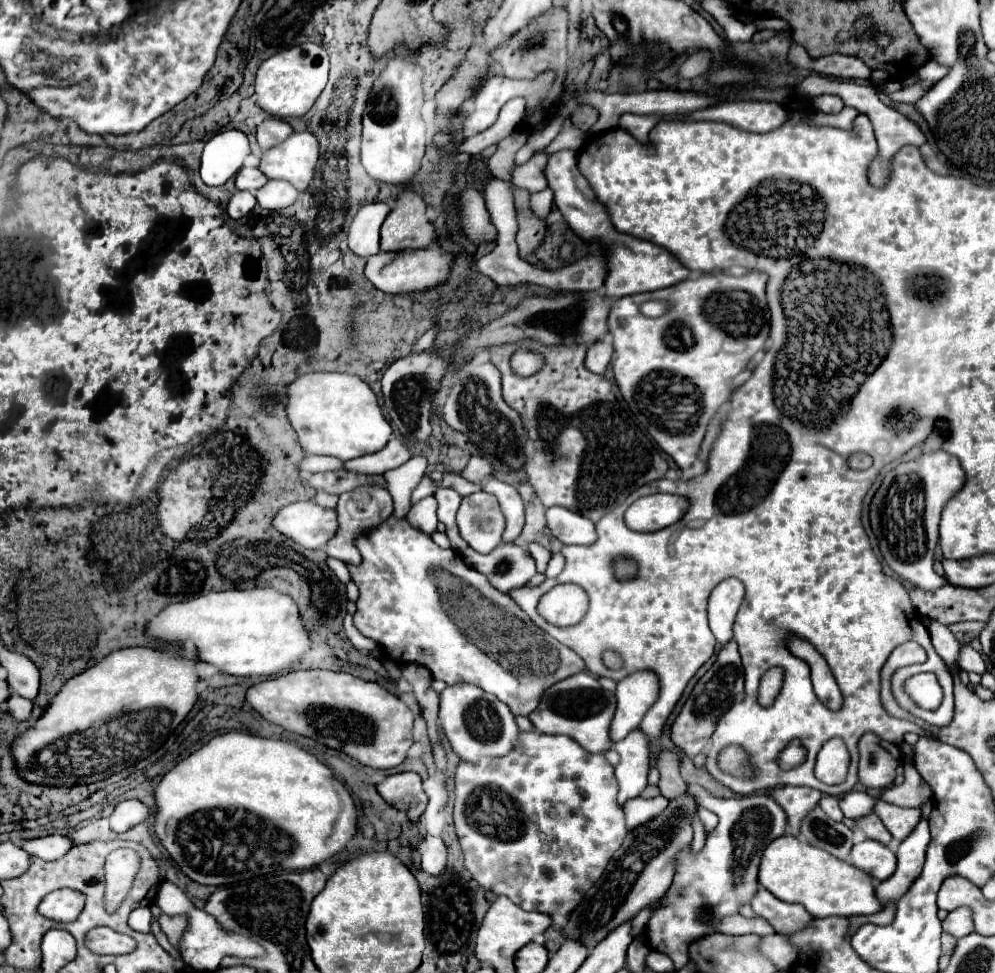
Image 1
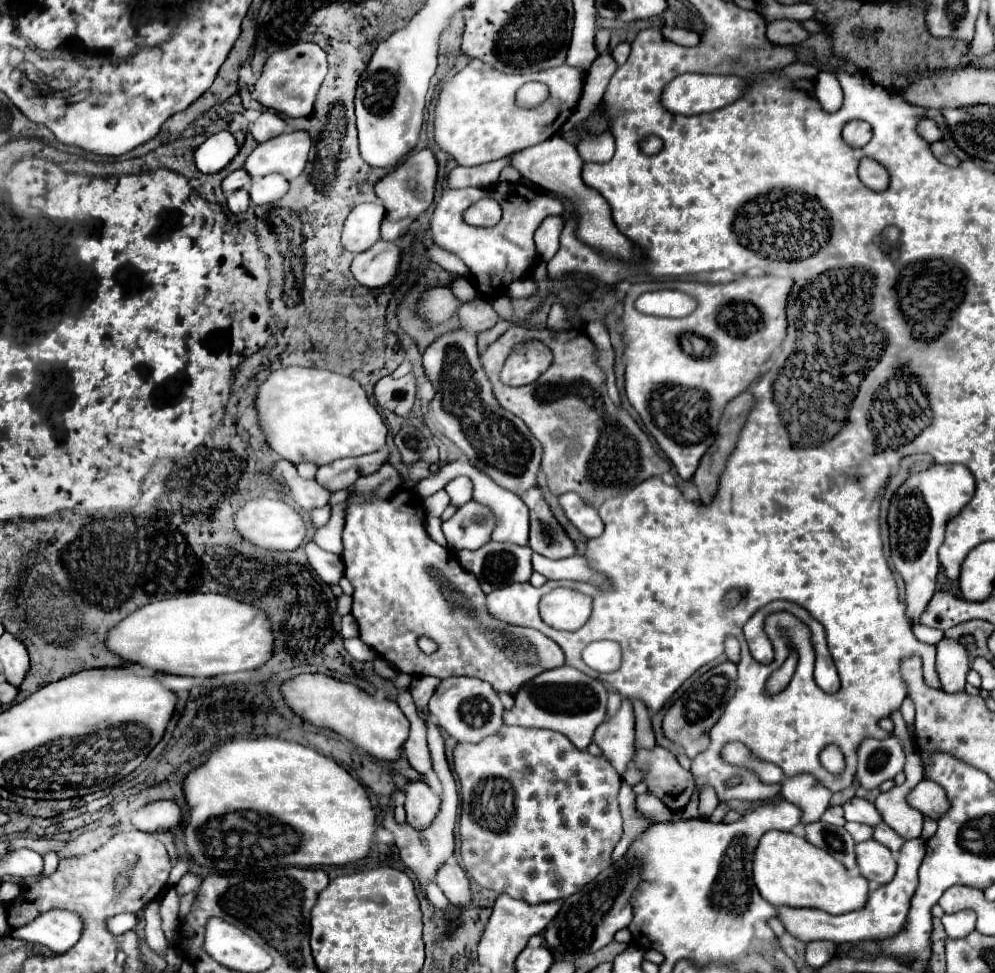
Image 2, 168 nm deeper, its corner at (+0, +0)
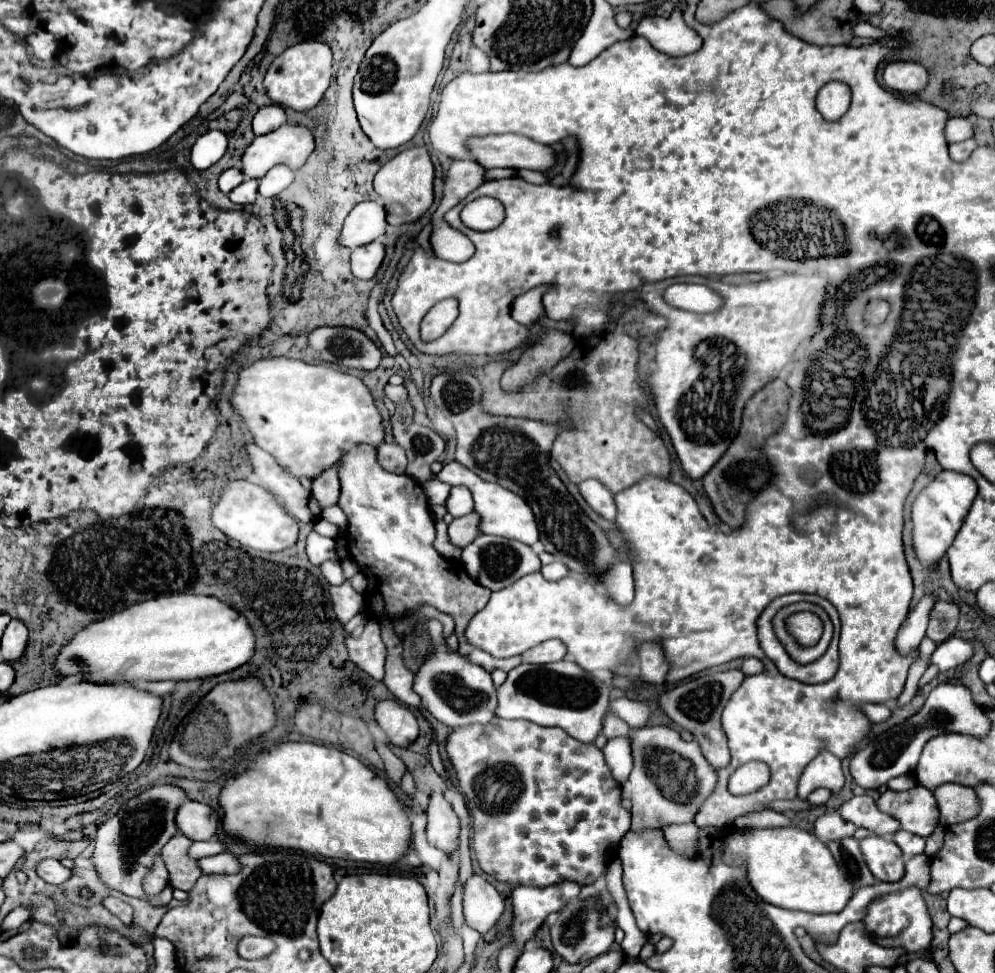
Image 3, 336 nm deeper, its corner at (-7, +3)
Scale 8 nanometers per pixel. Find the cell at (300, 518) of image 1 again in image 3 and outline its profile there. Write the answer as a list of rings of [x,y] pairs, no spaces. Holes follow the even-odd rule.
[[[231,480],[223,488],[219,500],[211,510],[211,522],[229,538],[261,552],[281,552],[289,548],[295,544],[299,532],[297,520],[291,520],[291,516],[287,516],[287,512],[275,504],[275,498],[267,490],[245,480]]]

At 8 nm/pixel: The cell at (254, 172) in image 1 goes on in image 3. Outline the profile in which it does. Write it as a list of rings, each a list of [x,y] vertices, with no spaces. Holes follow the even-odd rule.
[[[229,168],[219,176],[219,190],[229,194],[231,188],[239,186],[243,180],[245,180],[245,176],[243,176],[243,172],[239,172],[239,168]]]

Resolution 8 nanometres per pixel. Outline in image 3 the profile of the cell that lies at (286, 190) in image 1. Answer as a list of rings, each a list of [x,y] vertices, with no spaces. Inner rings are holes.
[[[283,164],[273,166],[261,180],[259,180],[259,194],[265,198],[275,198],[279,196],[289,184],[293,182],[295,172]]]

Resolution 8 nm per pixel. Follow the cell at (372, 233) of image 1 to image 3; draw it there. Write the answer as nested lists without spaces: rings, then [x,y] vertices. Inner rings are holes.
[[[359,202],[351,212],[349,212],[349,216],[345,218],[345,224],[343,224],[343,230],[341,230],[341,236],[339,236],[339,242],[343,244],[343,246],[347,246],[347,248],[354,248],[355,250],[357,246],[363,246],[363,244],[369,244],[369,242],[373,242],[373,240],[377,240],[379,236],[383,236],[385,234],[385,210],[383,210],[383,206],[379,204],[379,202]]]

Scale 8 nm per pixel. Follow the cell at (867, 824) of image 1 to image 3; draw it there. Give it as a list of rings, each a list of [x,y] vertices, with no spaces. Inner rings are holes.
[[[899,830],[895,836],[893,836],[893,842],[903,850],[905,856],[917,856],[917,854],[923,854],[925,850],[925,838],[921,836],[915,836],[911,832],[905,832],[905,830]]]

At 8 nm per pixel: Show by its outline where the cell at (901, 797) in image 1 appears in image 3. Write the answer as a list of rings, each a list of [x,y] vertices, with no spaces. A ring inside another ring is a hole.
[[[943,784],[935,790],[935,798],[941,810],[941,824],[951,826],[967,822],[979,814],[979,798],[973,788],[961,784]]]

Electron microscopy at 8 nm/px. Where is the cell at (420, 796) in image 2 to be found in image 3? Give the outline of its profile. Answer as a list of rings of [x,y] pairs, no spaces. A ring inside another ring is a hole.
[[[433,794],[427,806],[427,842],[449,856],[459,850],[459,818],[443,794]]]

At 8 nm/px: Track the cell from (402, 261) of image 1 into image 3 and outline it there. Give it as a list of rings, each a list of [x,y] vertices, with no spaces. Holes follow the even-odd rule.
[[[371,242],[365,246],[359,246],[351,252],[351,270],[361,280],[371,280],[385,256],[385,248],[381,242]]]

